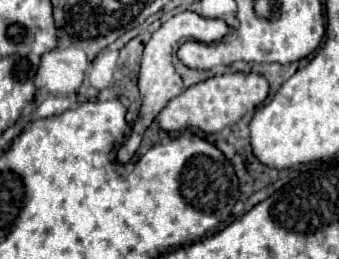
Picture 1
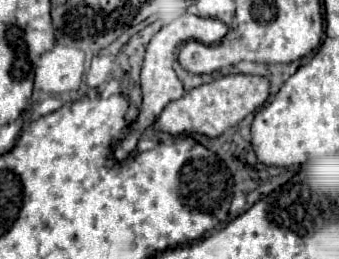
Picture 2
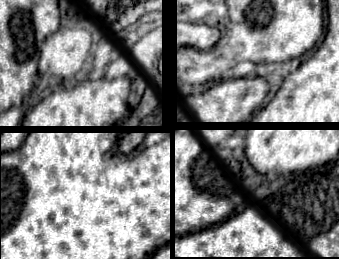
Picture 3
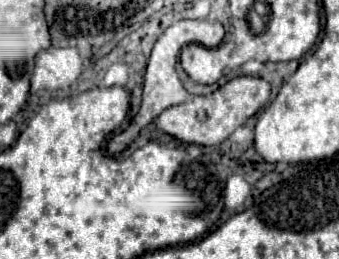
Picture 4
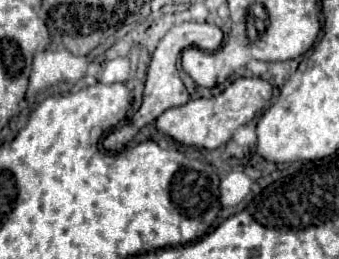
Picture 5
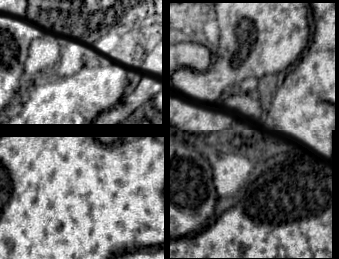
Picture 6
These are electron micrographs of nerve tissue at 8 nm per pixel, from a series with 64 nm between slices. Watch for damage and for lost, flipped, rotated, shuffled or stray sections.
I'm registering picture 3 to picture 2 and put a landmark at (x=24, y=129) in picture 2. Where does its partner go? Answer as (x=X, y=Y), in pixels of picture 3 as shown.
(x=26, y=116)

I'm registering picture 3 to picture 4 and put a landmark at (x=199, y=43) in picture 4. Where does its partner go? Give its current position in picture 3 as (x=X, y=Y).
(x=191, y=49)

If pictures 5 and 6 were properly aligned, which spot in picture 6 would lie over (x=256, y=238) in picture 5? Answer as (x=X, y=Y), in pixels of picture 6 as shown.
(x=252, y=233)

